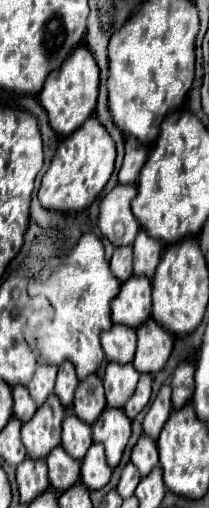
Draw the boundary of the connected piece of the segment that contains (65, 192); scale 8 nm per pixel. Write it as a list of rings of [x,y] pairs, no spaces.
[[[92,115],[76,133],[64,137],[56,149],[56,155],[42,177],[38,189],[38,201],[44,209],[54,211],[80,211],[86,209],[108,183],[116,161],[116,145],[98,117]]]

